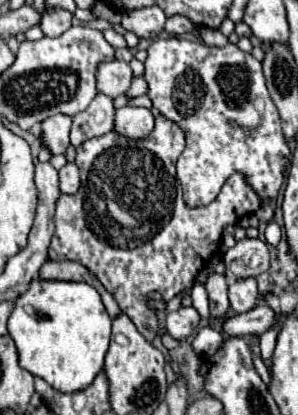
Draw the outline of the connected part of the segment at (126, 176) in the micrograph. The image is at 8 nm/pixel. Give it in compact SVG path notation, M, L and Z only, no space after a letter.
M160 114L150 136L146 142L110 132L76 148L82 186L76 194L60 194L56 200L56 230L48 258L84 264L116 298L138 332L152 342L158 320L148 306L148 294L158 292L170 302L182 290L190 290L206 262L200 248L218 248L222 228L256 212L260 198L246 186L242 174L234 174L212 204L188 208L176 180L176 160L186 146L186 134Z

